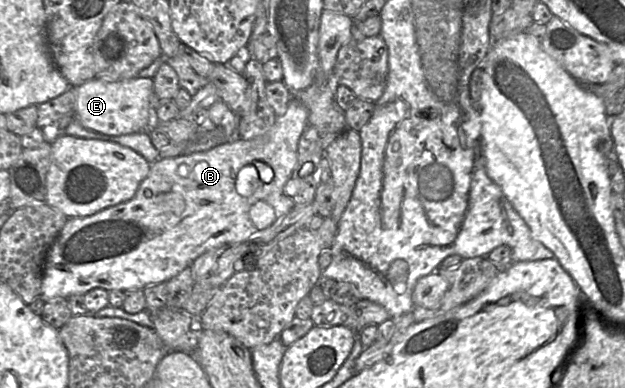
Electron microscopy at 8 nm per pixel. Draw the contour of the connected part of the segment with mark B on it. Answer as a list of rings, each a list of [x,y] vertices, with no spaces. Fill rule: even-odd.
[[[297,99],[289,101],[287,110],[282,116],[276,117],[273,127],[263,136],[251,140],[233,138],[229,142],[220,144],[207,151],[190,154],[181,154],[171,158],[158,158],[151,163],[148,176],[140,183],[133,198],[115,206],[108,207],[91,216],[68,218],[58,237],[47,252],[42,275],[41,298],[47,302],[54,298],[68,298],[71,295],[84,295],[95,288],[102,288],[107,291],[112,290],[136,290],[155,285],[161,282],[168,282],[178,275],[182,270],[191,266],[193,261],[207,251],[219,251],[241,243],[258,231],[271,227],[279,219],[288,214],[294,207],[293,197],[285,194],[284,187],[292,178],[293,171],[298,162],[298,143],[305,129],[308,127],[308,109]],[[162,192],[179,192],[185,201],[185,209],[179,215],[162,212],[157,204],[157,195]]]

